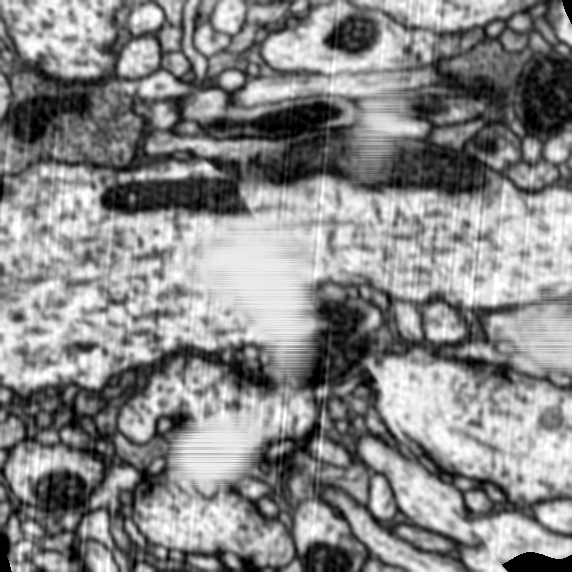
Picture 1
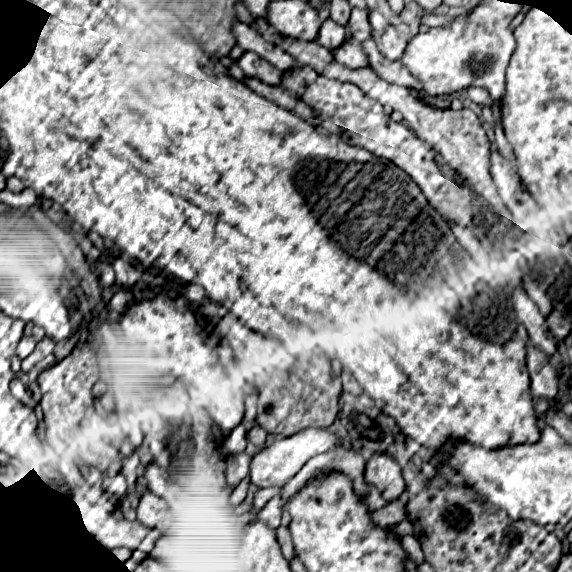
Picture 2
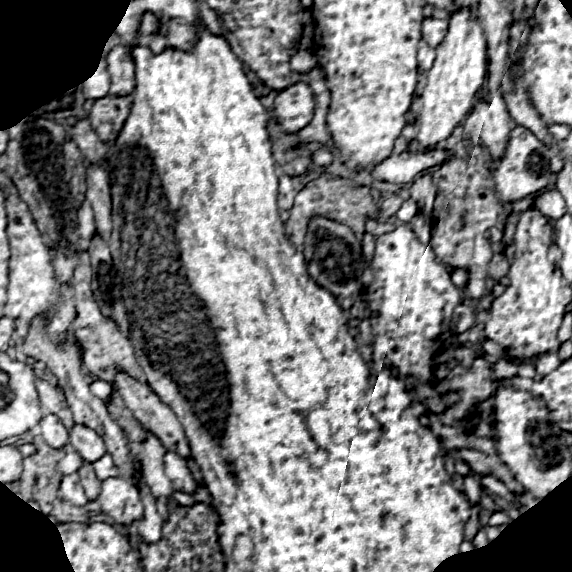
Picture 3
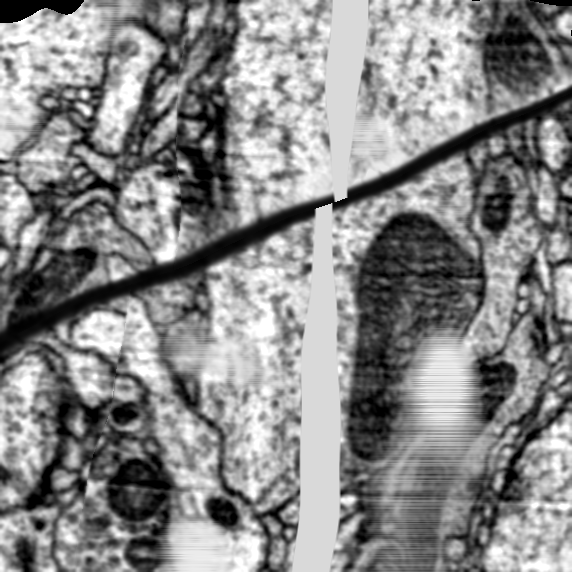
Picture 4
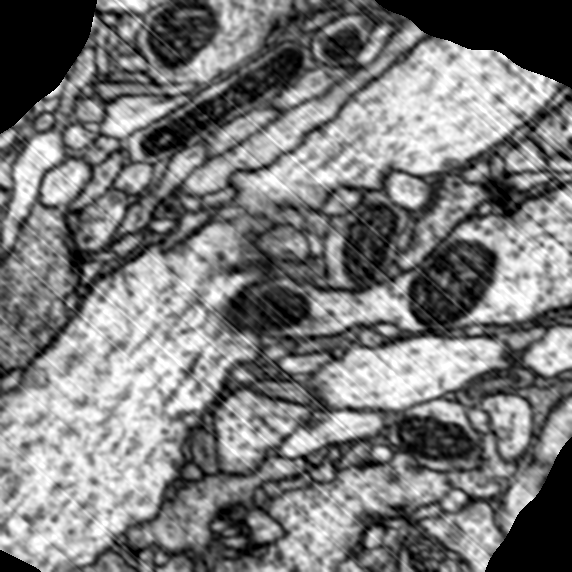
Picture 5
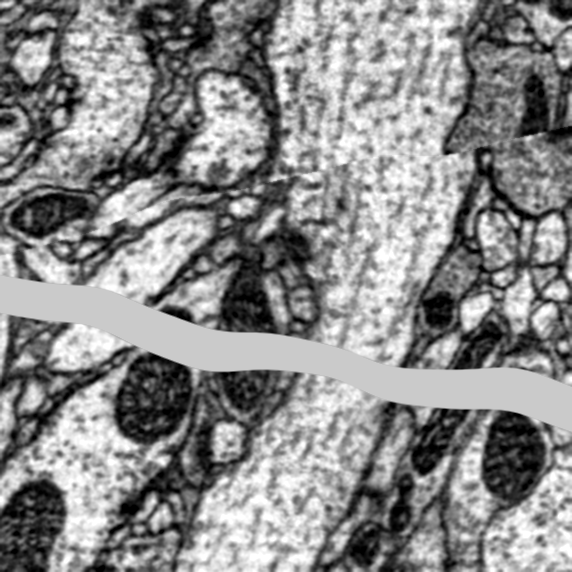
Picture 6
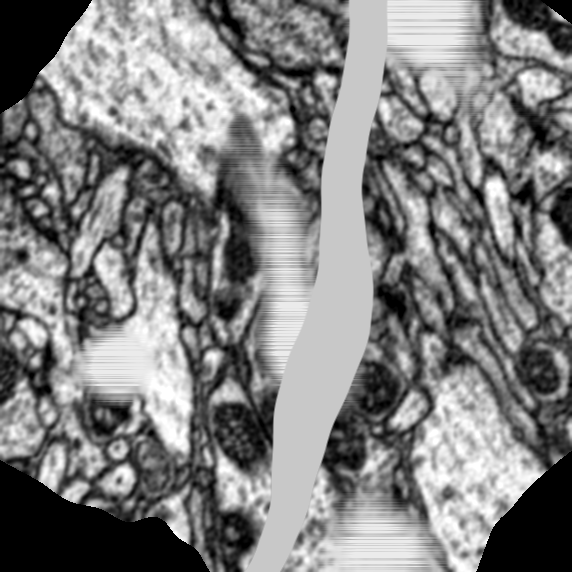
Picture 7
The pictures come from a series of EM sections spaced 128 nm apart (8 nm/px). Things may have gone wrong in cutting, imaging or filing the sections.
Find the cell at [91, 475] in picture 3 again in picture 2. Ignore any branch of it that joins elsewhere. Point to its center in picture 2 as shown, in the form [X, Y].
[340, 8]

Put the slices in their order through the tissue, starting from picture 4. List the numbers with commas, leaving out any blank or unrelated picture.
4, 2, 3, 1, 6, 5, 7

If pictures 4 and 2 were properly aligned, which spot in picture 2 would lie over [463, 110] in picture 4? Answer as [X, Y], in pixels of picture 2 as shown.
[168, 53]

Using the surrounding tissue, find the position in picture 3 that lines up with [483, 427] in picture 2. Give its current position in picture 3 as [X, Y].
[194, 92]

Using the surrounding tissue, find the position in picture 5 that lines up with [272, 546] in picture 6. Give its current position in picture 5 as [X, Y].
[428, 90]

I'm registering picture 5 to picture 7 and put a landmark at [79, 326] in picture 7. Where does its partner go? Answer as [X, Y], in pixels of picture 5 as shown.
[352, 470]

